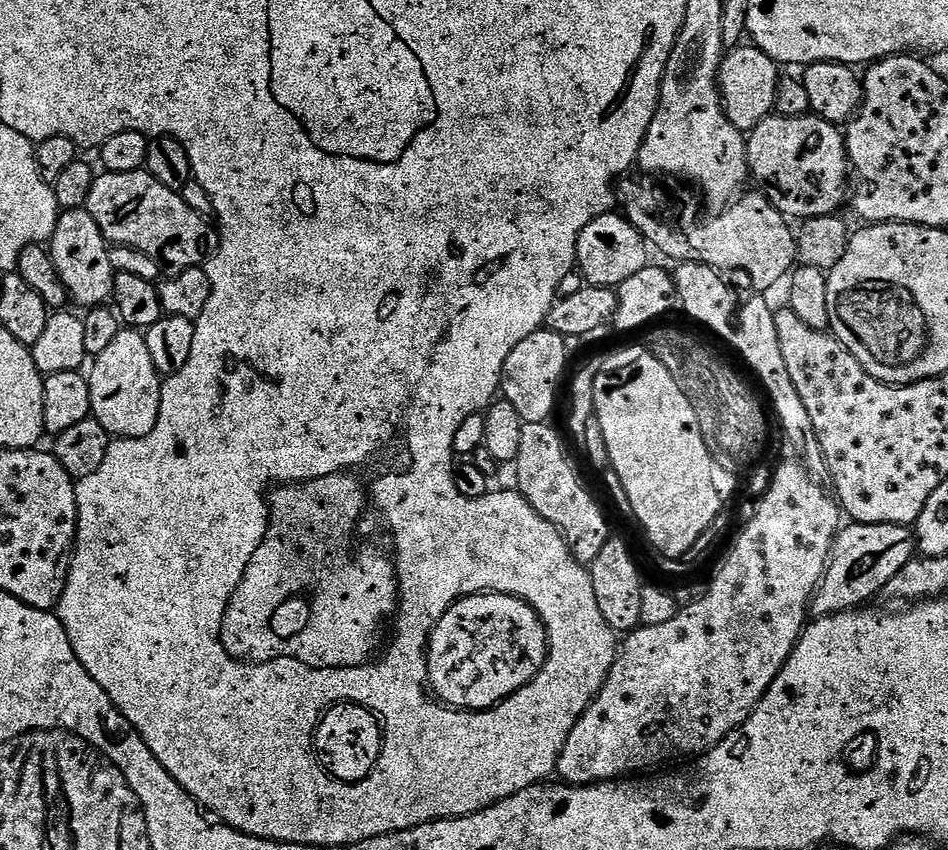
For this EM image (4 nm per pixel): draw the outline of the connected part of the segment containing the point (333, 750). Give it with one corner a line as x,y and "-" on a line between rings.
351,702
334,704
327,709
314,733
314,748
323,767
341,782
355,782
368,777
380,757
381,743
382,725
375,712

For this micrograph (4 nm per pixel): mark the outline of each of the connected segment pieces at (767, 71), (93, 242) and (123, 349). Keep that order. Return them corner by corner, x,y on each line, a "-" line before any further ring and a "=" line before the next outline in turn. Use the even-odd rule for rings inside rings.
736,46
725,55
720,64
720,98
724,101
724,112
739,132
752,132
758,122
773,115
776,106
776,91
782,79
781,69
761,48
=
70,208
61,211
58,222
56,223
56,229
50,241
52,261
62,278
62,282
66,286
69,297
73,301
77,300
82,306
81,309
87,310
97,306
104,306
113,299
116,291
117,272
114,270
114,266
110,266
109,247
109,241
104,239
98,222
94,222
94,218
84,208
=
121,330
118,338
102,350
100,356
91,361
92,372
88,376
88,385
90,386
90,402
92,403
92,416
108,432
109,437
123,438
126,440
137,440
150,430
158,422
160,413
160,385
162,377
156,371
154,358
150,358
150,350
146,346
144,336
136,330

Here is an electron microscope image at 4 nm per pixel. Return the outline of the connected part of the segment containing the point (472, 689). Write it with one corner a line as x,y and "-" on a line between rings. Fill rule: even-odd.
505,592
466,596
446,610
428,640
428,683
435,699
447,707
483,712
486,708
495,708
509,696
515,696
519,688
531,684
547,657
548,632
533,605
516,596
507,596

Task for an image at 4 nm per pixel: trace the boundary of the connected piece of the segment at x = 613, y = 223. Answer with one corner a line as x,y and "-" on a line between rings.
611,211
594,218
594,222
582,230
576,247
576,262
580,275
588,284
615,289
626,282
626,278
634,278
638,270
649,267
648,252
650,245
643,234
623,215

